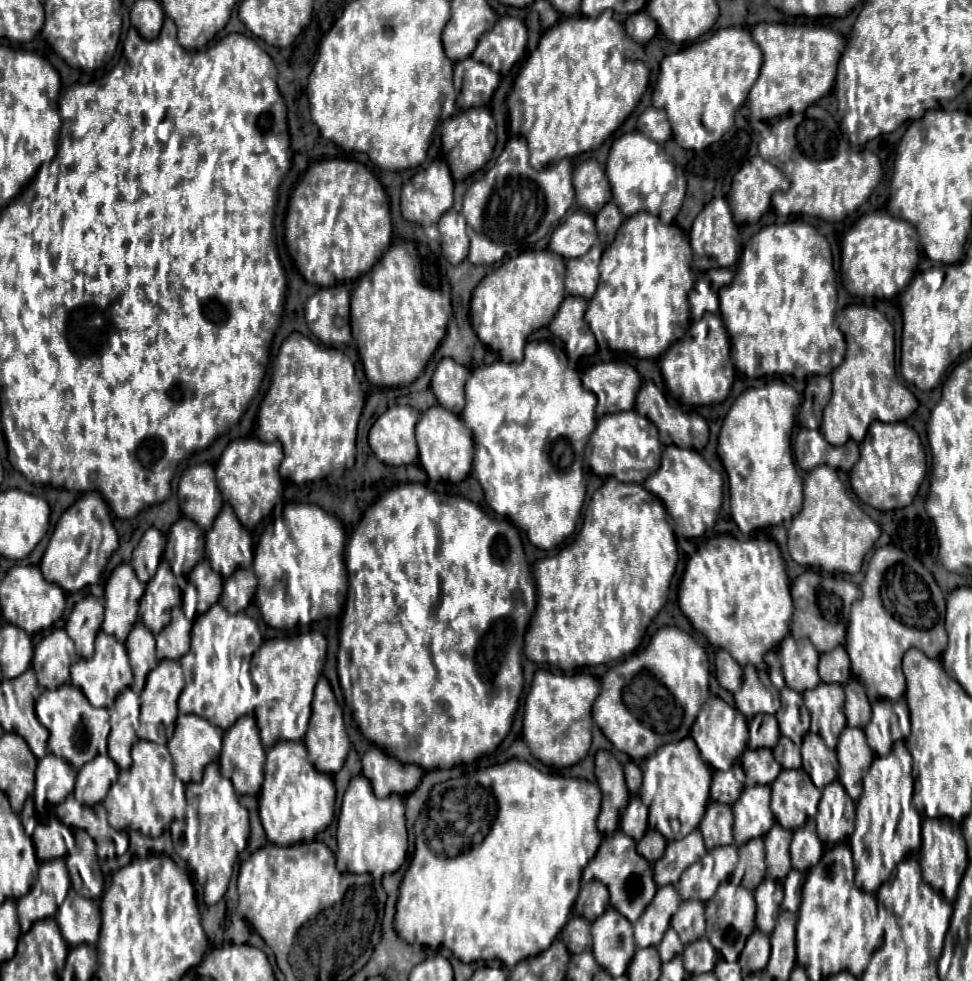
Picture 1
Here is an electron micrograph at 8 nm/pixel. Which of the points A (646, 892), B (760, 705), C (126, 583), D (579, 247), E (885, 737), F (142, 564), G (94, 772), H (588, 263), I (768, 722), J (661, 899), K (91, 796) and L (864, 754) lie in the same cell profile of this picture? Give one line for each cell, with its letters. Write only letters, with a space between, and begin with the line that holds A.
A
B
C
D
E
F
G K
H
I
J
L

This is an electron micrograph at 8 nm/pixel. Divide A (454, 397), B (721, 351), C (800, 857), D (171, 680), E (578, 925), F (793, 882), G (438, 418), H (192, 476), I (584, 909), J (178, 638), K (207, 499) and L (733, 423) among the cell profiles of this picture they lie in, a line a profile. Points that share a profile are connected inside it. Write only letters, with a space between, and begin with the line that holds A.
A
B
C
D
E
F
G
H K
I
J
L

